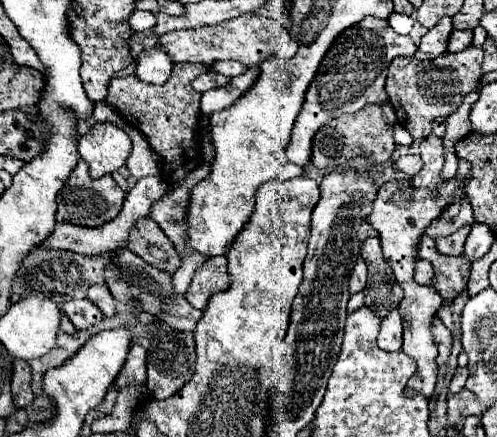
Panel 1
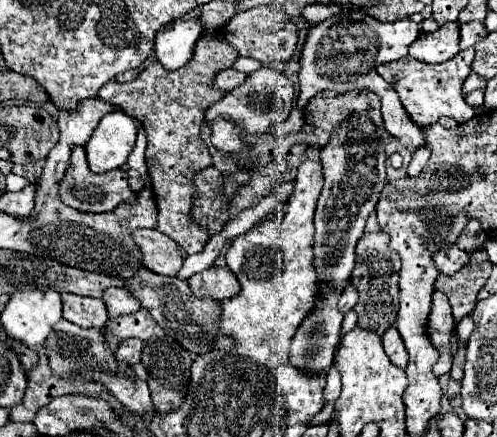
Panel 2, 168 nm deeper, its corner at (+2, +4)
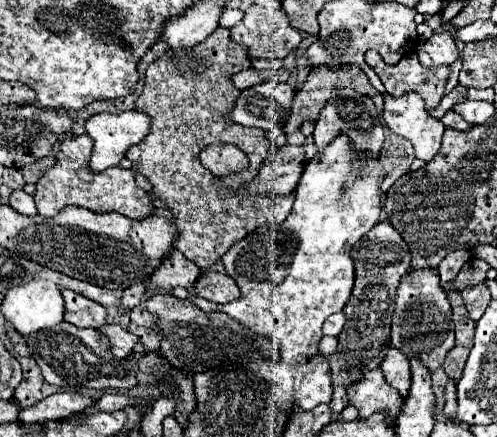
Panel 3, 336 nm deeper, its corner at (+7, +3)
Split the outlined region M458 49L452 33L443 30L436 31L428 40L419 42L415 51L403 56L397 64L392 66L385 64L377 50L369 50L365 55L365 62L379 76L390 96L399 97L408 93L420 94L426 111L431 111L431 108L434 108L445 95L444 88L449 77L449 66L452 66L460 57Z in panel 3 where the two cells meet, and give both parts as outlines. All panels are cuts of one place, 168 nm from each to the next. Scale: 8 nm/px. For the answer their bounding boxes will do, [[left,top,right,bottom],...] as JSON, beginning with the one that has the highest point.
[[414,30,460,66],[365,50,449,111]]

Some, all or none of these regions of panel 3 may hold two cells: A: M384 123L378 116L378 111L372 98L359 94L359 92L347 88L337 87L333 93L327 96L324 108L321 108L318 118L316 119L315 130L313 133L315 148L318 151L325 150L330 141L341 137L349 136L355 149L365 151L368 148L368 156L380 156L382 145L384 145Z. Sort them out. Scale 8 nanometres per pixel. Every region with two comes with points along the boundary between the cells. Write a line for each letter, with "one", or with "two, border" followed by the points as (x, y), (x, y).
A: one

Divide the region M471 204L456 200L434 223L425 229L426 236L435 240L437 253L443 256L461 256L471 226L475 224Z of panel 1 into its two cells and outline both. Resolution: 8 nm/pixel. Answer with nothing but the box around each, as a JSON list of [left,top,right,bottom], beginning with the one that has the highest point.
[[425,198,475,240],[435,226,471,256]]

